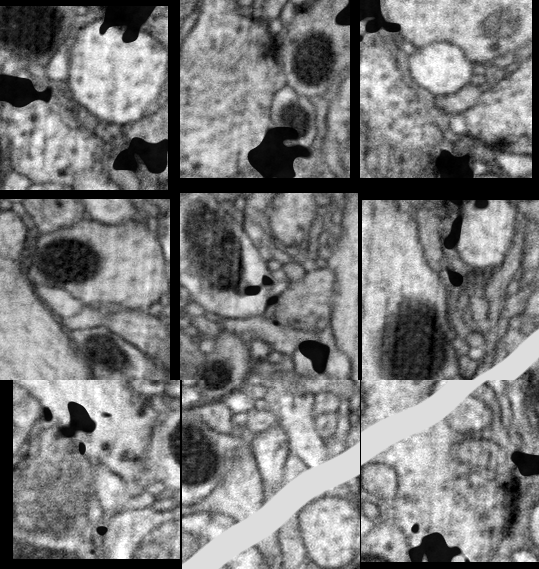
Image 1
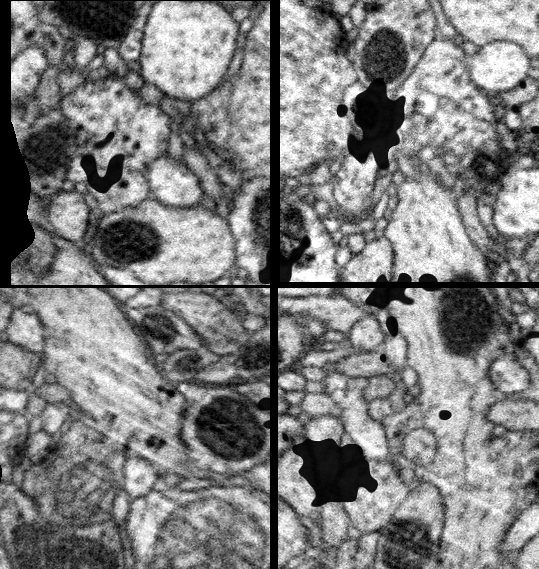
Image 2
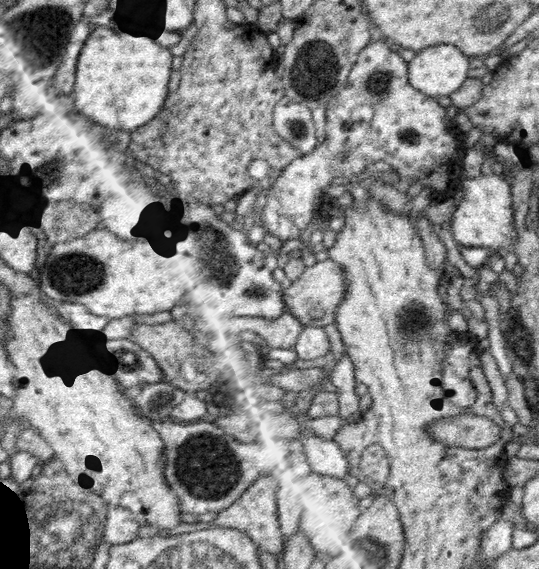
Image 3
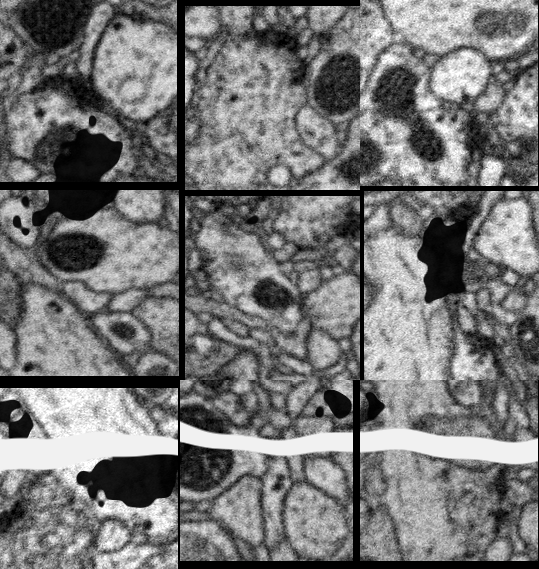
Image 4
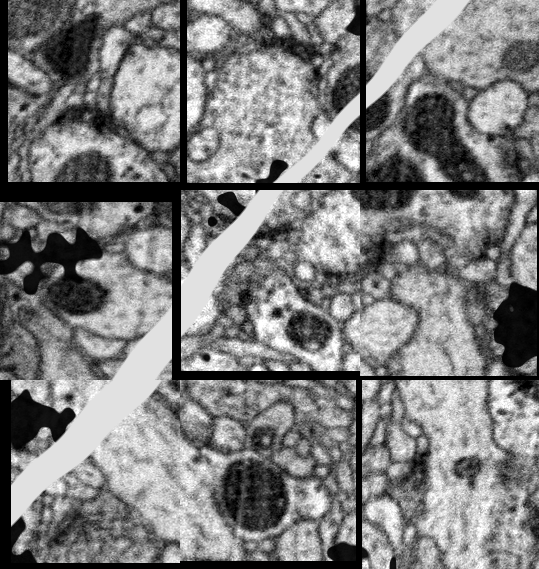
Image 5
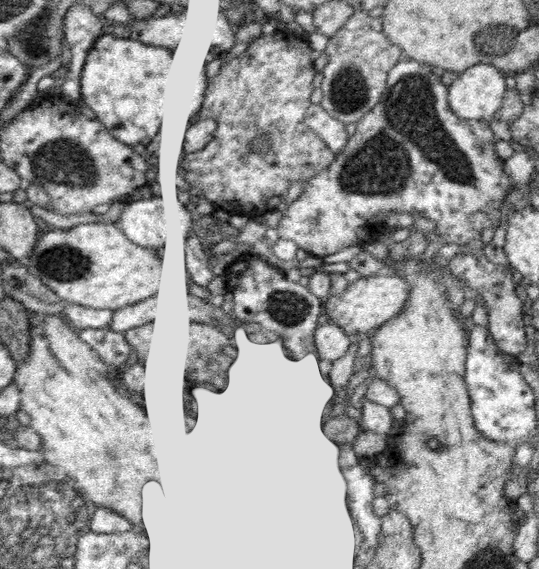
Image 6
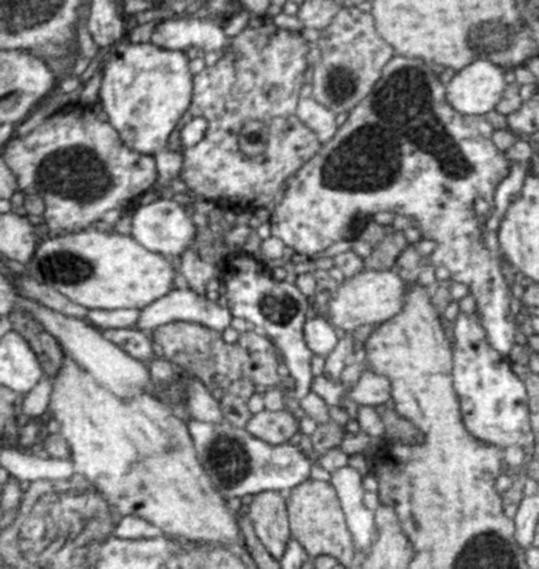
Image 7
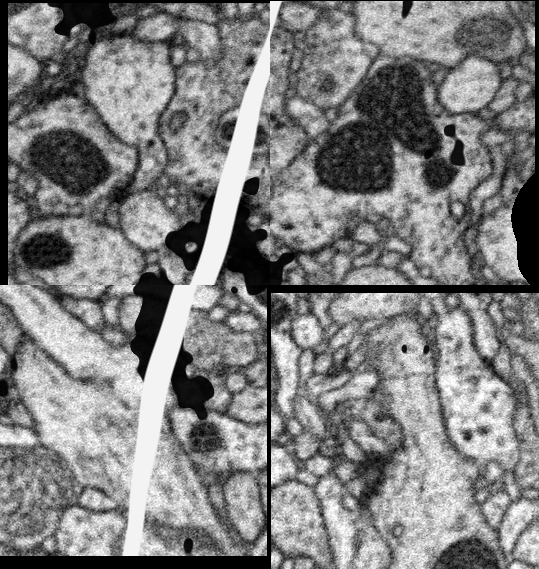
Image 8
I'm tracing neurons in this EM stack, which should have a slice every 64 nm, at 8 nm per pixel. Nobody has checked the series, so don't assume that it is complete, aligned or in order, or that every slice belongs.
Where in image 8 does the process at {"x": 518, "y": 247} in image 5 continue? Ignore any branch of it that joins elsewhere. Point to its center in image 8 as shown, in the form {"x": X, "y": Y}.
{"x": 507, "y": 241}

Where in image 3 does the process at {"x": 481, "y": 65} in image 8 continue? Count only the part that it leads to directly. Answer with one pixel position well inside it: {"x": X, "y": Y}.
{"x": 438, "y": 72}

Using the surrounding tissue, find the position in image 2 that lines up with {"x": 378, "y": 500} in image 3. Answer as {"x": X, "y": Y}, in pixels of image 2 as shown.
{"x": 421, "y": 483}

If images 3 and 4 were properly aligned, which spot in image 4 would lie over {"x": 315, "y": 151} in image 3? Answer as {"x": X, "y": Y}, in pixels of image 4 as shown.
{"x": 335, "y": 163}

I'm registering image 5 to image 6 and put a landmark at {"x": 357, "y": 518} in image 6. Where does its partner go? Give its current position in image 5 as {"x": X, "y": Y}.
{"x": 389, "y": 550}

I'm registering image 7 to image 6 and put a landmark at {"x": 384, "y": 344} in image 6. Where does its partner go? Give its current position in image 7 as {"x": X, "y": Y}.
{"x": 372, "y": 343}

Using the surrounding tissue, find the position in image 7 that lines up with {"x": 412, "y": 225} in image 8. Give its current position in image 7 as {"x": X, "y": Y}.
{"x": 429, "y": 224}

